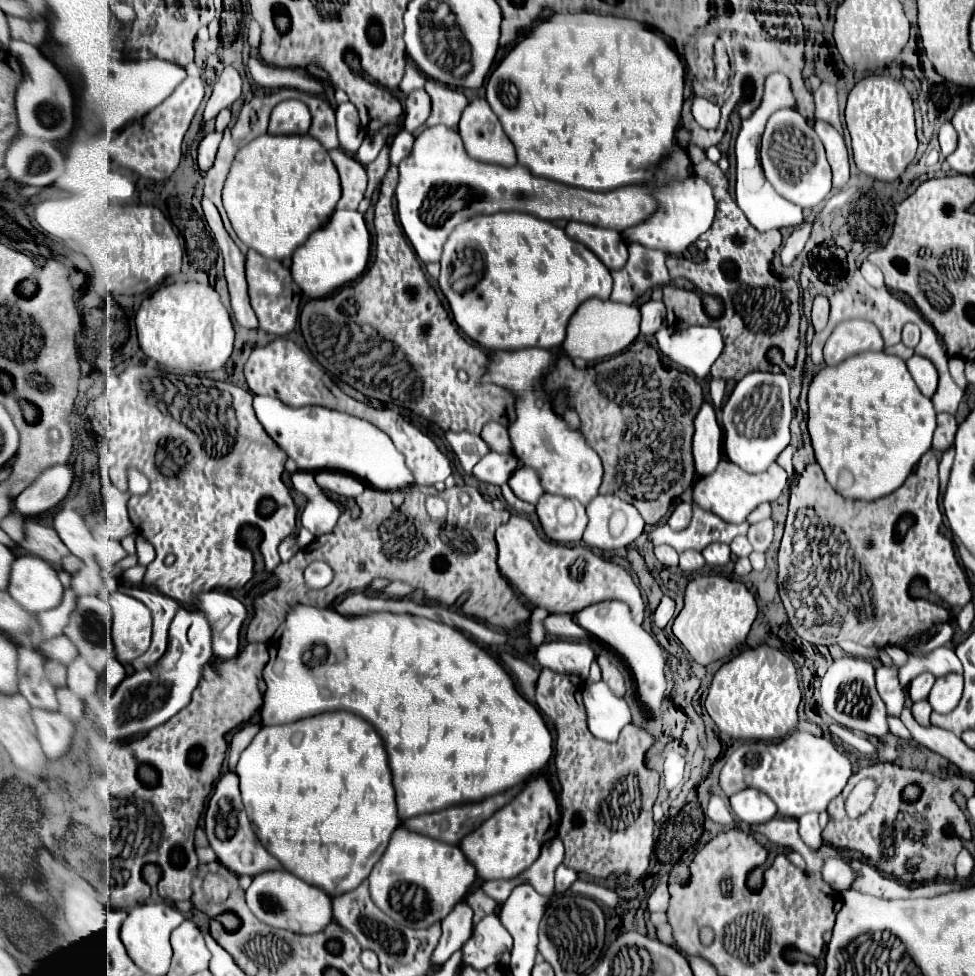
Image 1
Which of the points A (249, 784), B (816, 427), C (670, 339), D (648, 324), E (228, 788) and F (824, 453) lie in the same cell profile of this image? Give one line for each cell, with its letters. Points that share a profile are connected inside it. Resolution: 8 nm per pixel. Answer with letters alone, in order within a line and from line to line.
A
B F
C
D
E

